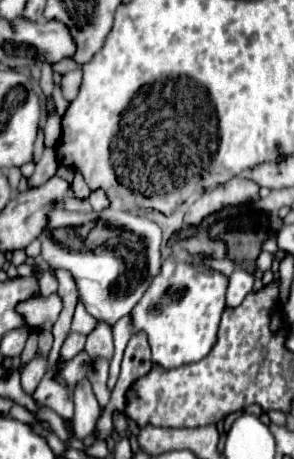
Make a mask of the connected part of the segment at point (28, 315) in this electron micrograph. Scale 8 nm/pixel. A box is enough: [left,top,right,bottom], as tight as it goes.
[16,294,62,330]

